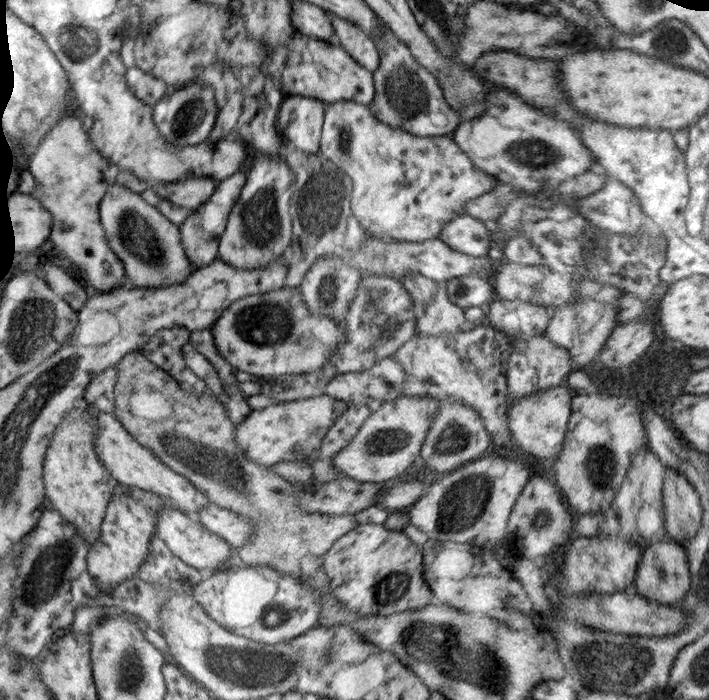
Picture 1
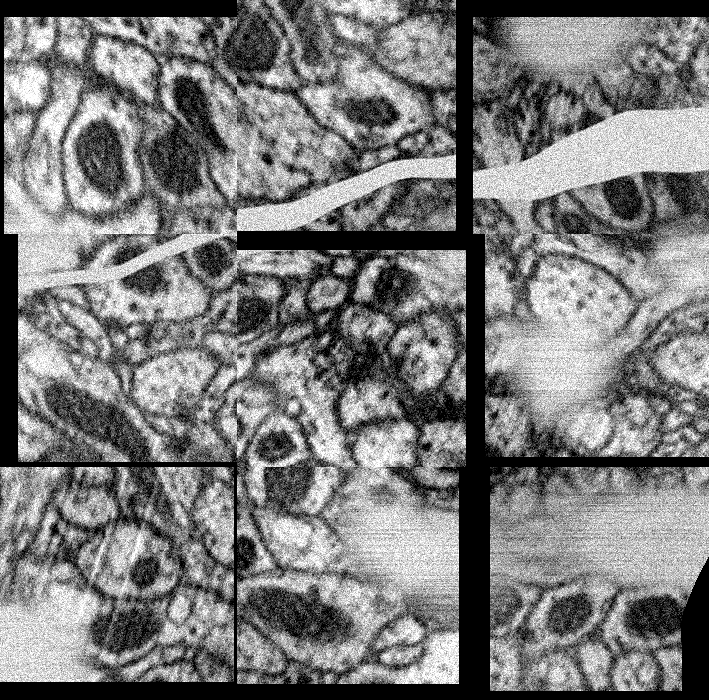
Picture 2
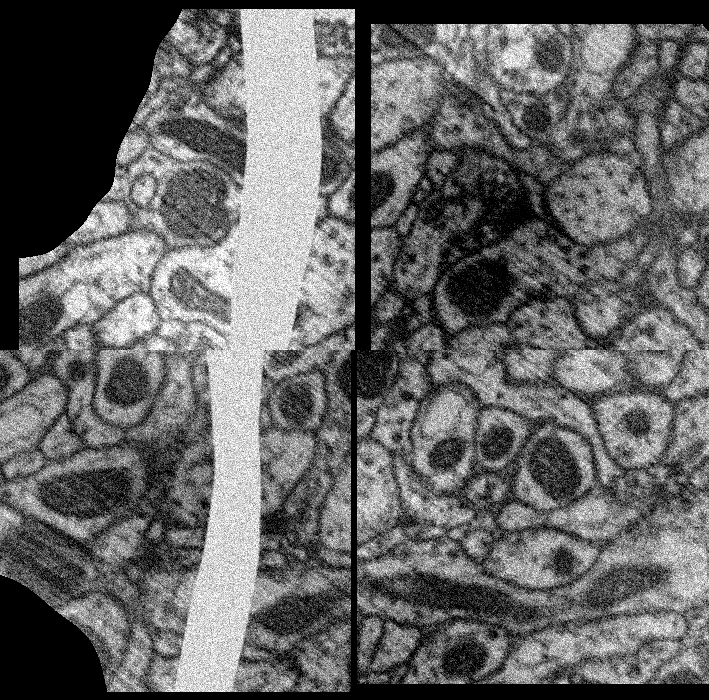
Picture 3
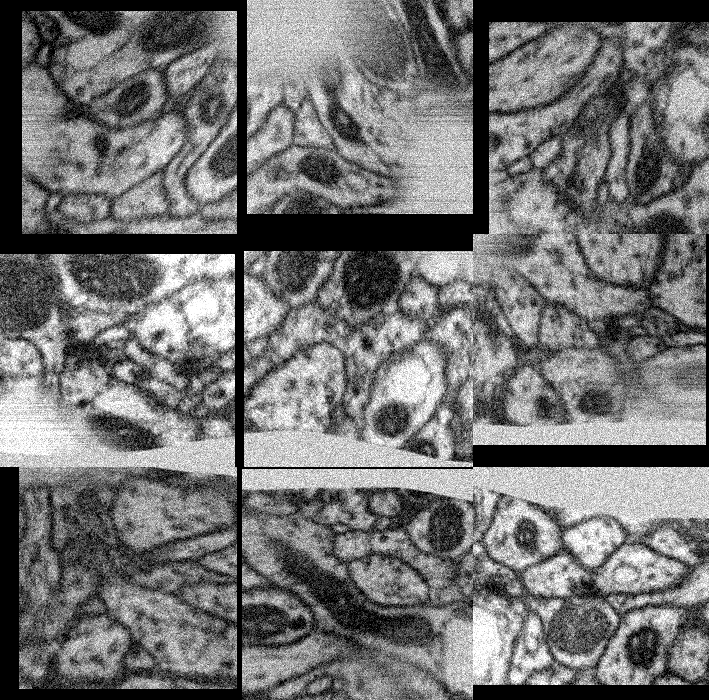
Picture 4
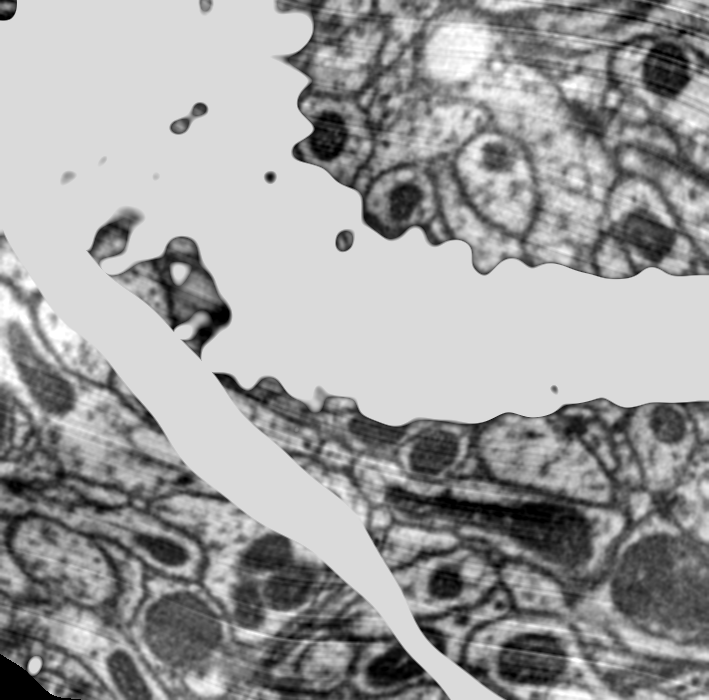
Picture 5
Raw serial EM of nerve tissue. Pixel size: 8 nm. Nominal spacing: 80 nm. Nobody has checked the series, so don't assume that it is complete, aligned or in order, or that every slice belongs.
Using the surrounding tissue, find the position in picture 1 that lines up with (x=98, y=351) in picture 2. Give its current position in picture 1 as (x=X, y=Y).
(x=206, y=397)

